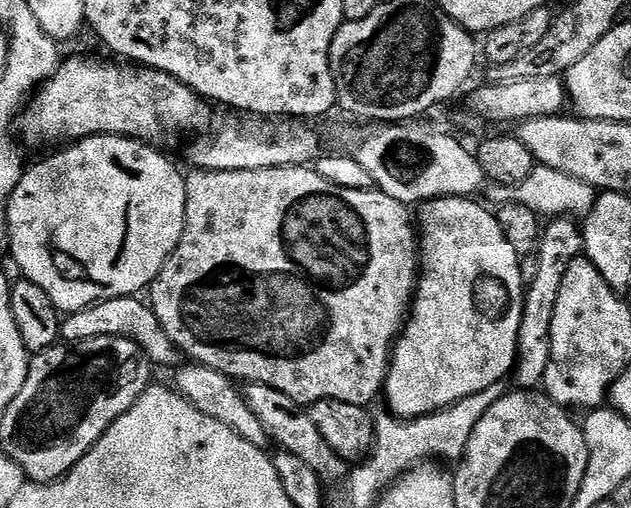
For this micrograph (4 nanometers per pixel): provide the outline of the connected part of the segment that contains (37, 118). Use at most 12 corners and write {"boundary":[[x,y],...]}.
{"boundary":[[72,57],[22,113],[36,141],[200,135],[209,102],[157,69]]}

